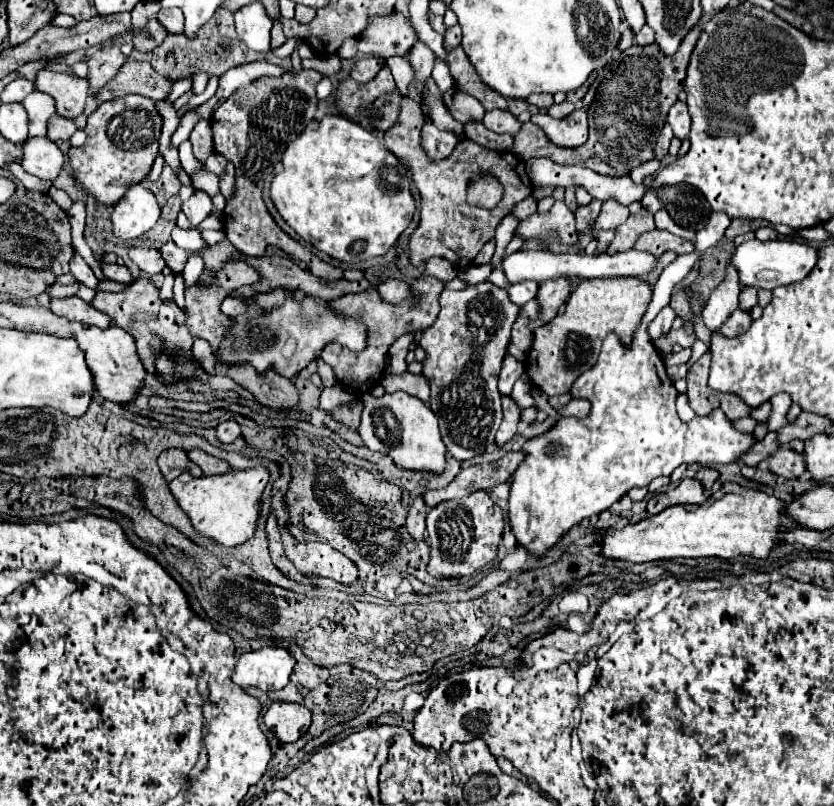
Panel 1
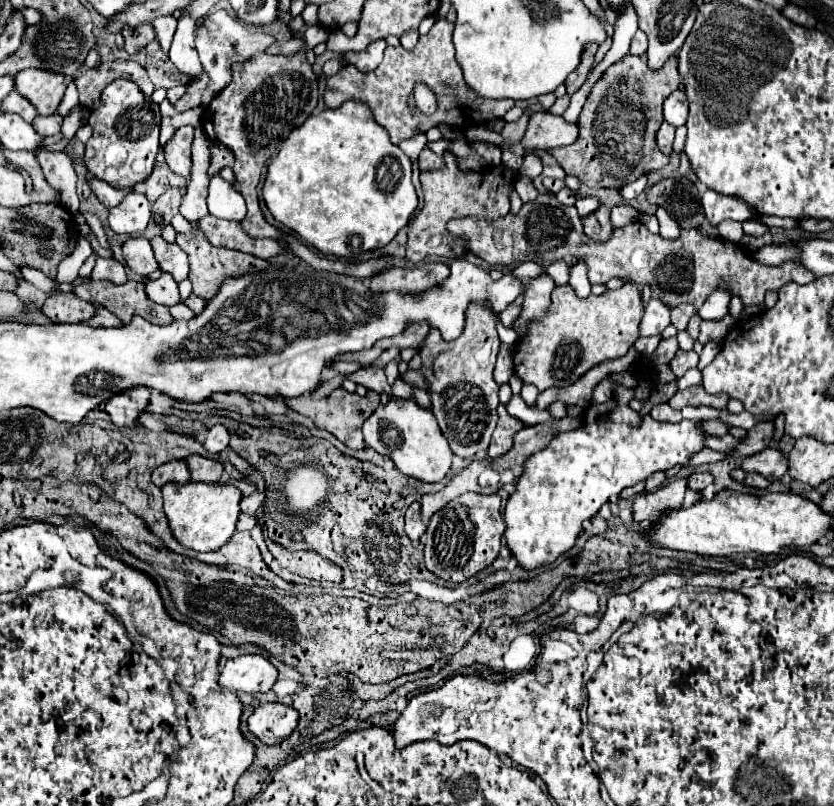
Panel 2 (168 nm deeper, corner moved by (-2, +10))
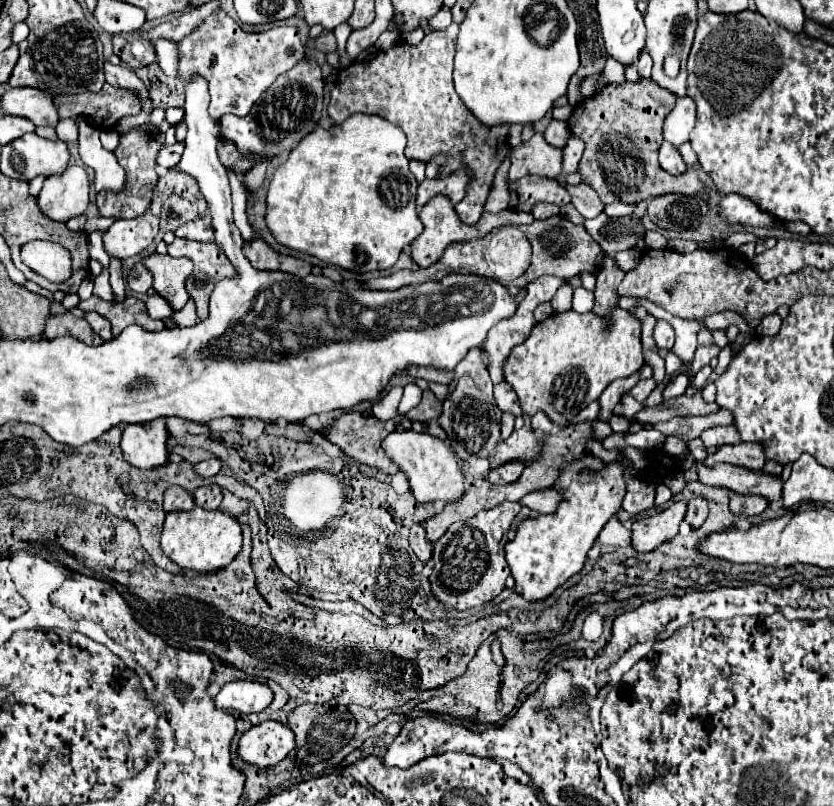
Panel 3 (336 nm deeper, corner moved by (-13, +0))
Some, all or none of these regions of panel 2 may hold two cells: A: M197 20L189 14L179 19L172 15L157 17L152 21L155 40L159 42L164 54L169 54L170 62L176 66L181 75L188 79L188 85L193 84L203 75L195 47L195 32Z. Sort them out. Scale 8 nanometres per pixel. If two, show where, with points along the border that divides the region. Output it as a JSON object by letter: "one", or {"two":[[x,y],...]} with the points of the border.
{"A":{"two":[[178,19],[169,46],[169,53]]}}

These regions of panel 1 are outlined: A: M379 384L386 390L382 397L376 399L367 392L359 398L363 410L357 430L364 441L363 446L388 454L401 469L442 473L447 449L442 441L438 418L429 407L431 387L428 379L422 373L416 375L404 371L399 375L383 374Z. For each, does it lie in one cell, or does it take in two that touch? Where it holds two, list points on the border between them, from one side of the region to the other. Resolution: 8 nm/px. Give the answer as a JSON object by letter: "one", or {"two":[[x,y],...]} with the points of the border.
{"A":{"two":[[386,393],[404,390],[428,404]]}}

